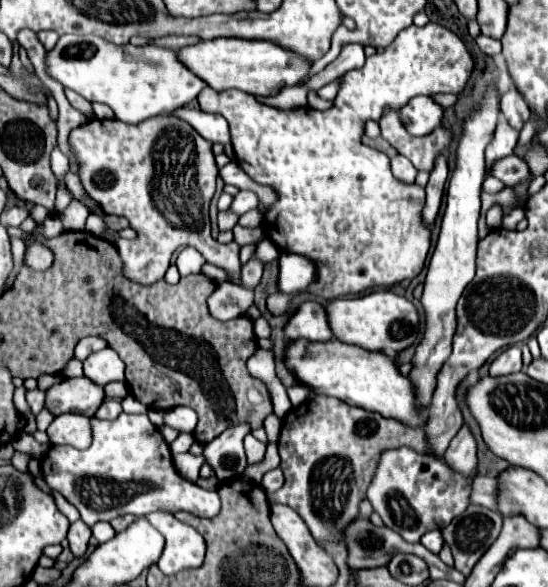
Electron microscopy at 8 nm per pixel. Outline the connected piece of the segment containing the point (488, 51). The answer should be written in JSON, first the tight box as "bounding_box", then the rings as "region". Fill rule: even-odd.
{"bounding_box":[475,33,501,56],"region":[[[479,33],[475,37],[475,43],[479,45],[479,49],[487,56],[494,56],[501,52],[501,41],[497,41],[493,37],[487,37],[483,33]]]}

